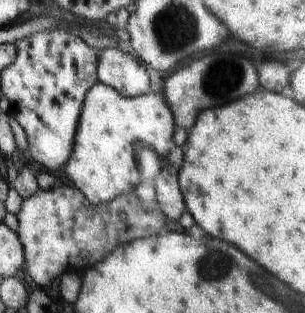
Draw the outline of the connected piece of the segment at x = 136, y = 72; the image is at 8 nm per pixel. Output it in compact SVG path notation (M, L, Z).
M106 48L97 56L99 83L114 88L124 97L138 97L150 92L149 75L134 56L119 48Z

